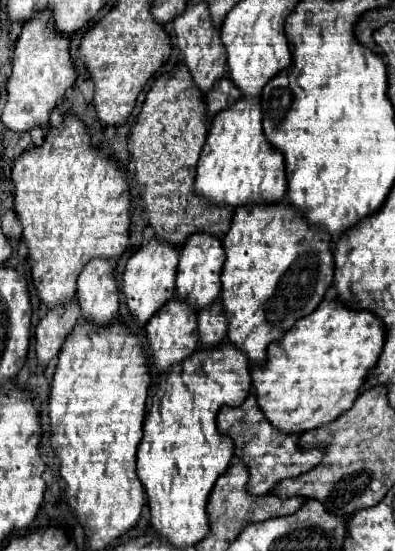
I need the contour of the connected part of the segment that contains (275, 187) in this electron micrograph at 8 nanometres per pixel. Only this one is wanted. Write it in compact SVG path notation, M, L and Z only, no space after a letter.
M241 97L233 107L219 111L211 121L211 129L197 163L195 193L215 205L243 207L247 203L279 203L287 191L283 155L263 137L259 99Z

